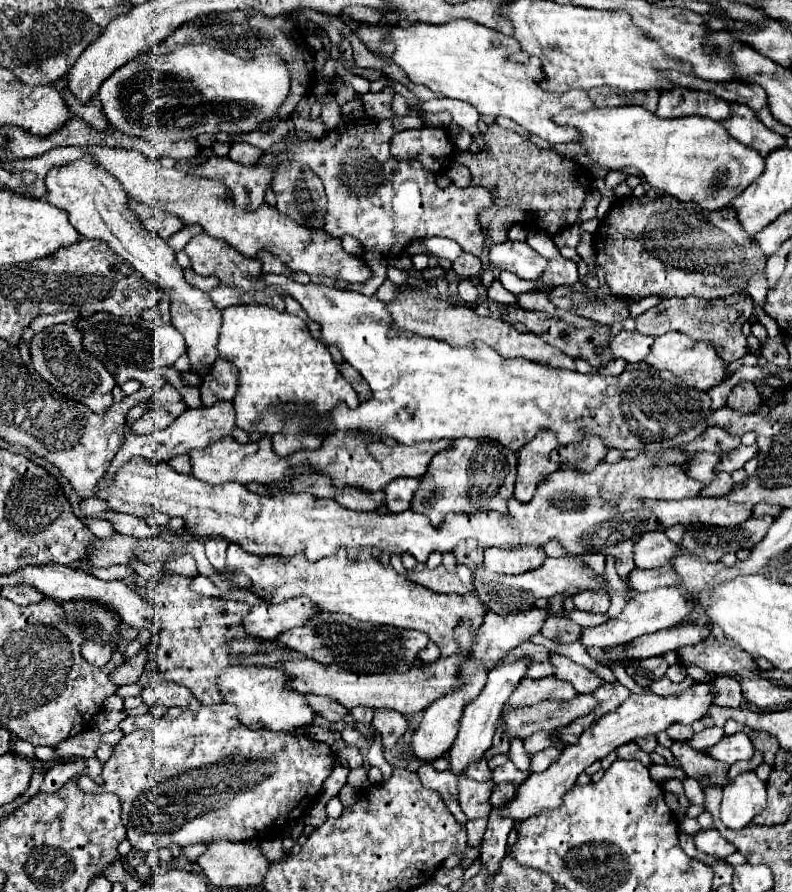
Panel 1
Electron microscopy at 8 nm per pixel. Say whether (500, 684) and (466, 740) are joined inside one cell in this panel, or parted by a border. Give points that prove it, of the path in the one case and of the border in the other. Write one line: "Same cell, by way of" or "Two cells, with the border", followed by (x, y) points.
Same cell, by way of (484, 712)

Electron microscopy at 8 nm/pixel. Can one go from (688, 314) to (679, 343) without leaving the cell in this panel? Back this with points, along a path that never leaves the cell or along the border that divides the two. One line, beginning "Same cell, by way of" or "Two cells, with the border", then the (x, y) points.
Two cells, with the border (654, 337), (662, 336), (662, 333), (668, 331), (682, 332), (689, 336), (691, 340), (705, 341), (712, 344), (719, 358), (722, 358), (727, 364)

